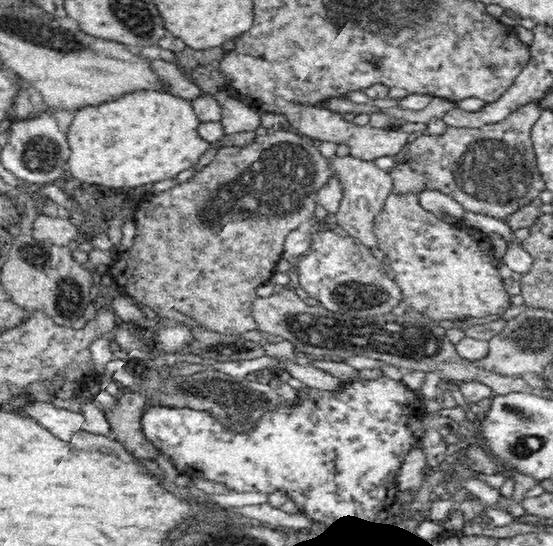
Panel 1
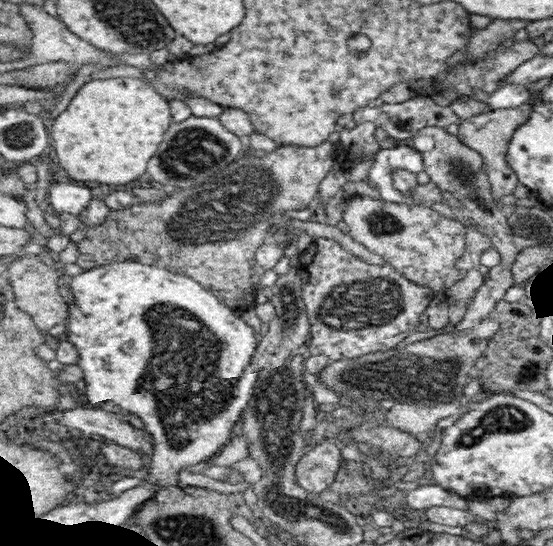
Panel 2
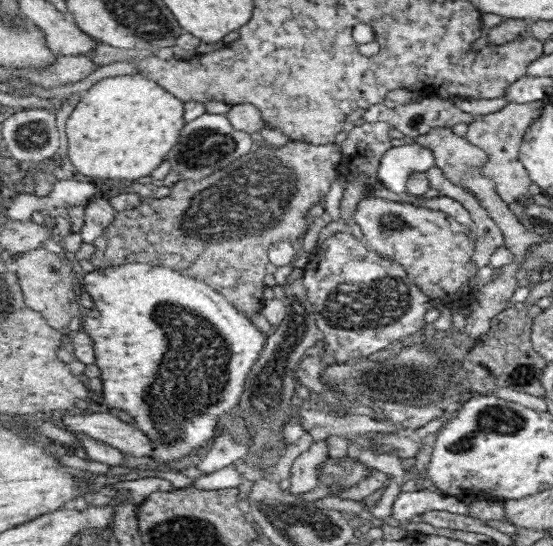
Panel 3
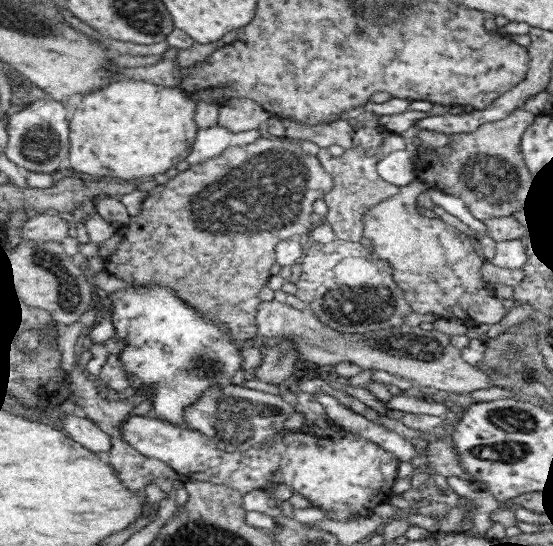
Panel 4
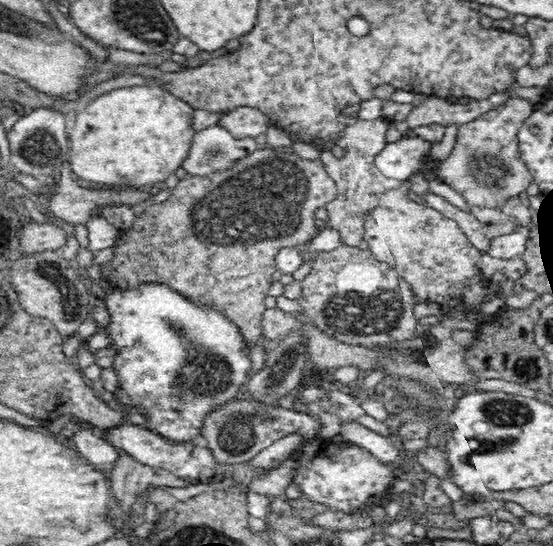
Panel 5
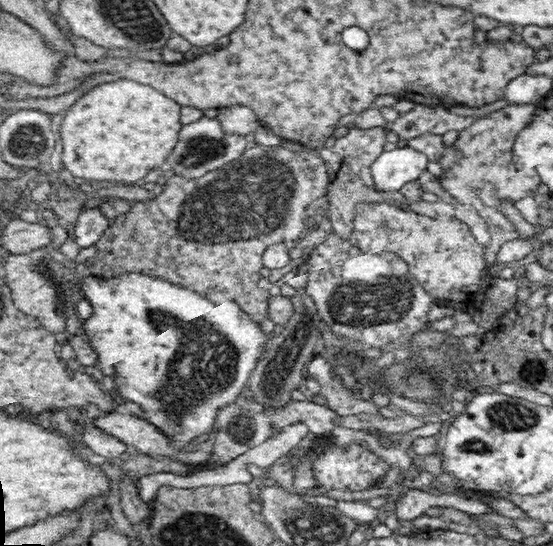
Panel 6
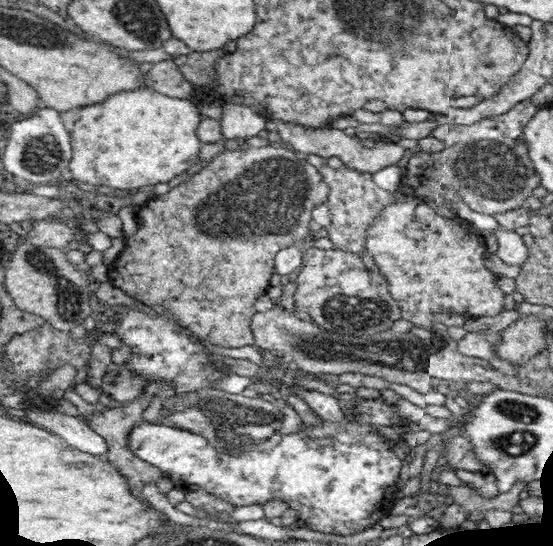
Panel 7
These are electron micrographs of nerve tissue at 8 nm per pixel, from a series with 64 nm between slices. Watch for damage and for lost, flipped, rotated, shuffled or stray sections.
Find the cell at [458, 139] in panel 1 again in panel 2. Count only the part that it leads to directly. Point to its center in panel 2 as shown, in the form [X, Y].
[489, 133]

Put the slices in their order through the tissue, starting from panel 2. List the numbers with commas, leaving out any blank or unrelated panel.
2, 3, 6, 5, 4, 7, 1

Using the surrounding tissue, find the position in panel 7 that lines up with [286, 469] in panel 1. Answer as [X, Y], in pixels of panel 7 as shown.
[281, 485]

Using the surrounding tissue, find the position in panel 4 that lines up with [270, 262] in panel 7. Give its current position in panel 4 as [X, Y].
[271, 253]

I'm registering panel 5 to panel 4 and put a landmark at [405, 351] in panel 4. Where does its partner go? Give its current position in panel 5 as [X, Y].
[407, 358]

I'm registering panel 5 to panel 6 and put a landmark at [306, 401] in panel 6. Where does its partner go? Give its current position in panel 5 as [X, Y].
[301, 411]

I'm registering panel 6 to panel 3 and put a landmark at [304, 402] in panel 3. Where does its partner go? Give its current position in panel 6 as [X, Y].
[311, 399]

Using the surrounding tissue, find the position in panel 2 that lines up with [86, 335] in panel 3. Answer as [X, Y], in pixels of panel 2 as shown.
[76, 338]

